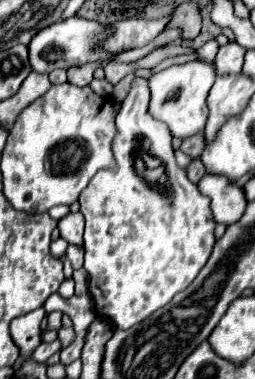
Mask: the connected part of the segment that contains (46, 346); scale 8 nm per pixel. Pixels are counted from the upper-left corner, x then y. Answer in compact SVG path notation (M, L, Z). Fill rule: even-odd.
M52 341L52 343L42 343L36 351L34 351L34 359L36 361L46 361L48 357L52 357L56 351L60 351L60 341Z

